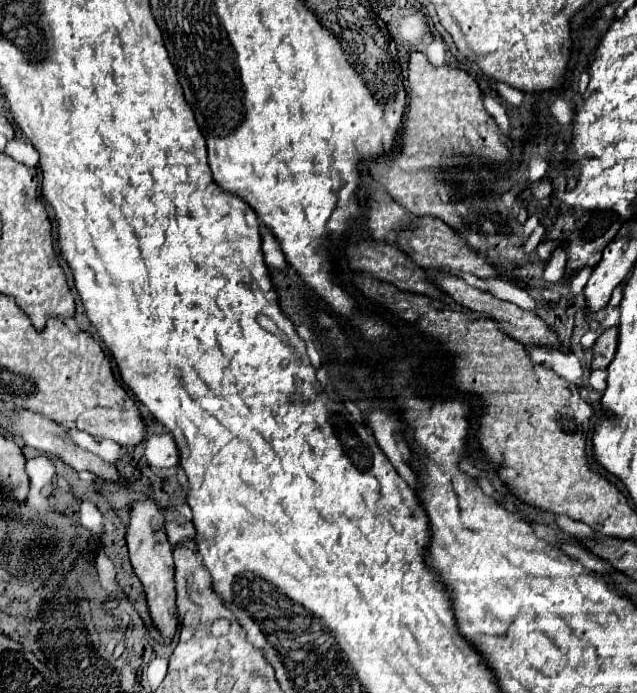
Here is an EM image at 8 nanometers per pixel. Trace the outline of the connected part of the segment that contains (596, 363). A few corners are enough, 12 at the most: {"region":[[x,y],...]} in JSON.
{"region":[[618,328],[604,330],[592,348],[590,370],[604,370],[616,354]]}

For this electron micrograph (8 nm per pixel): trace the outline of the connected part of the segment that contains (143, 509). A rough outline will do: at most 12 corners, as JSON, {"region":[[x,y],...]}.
{"region":[[142,498],[126,542],[152,626],[178,626],[172,546],[164,514]]}

